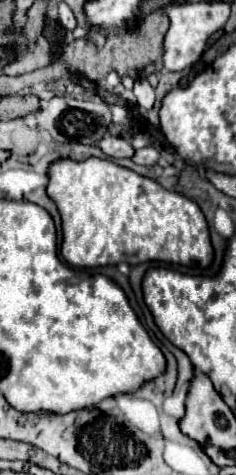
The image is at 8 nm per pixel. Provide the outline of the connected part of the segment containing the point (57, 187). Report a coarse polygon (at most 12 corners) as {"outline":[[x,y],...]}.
{"outline":[[107,159],[49,165],[73,267],[209,267],[195,201]]}

